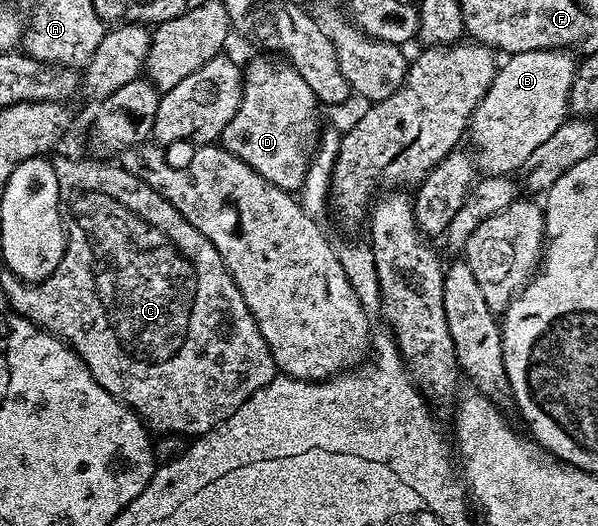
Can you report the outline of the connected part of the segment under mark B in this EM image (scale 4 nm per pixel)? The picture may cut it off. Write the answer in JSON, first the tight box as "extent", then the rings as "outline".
{"extent":[469,50,577,176],"outline":[[[566,50],[557,51],[530,51],[529,53],[517,53],[507,55],[502,60],[501,66],[496,70],[495,77],[485,97],[477,105],[477,109],[471,115],[469,139],[475,142],[479,150],[477,155],[477,167],[484,176],[511,175],[518,172],[525,165],[529,155],[535,149],[540,148],[549,137],[556,133],[559,126],[569,119],[569,93],[573,85],[573,77],[577,68],[576,60],[570,59]]]}

